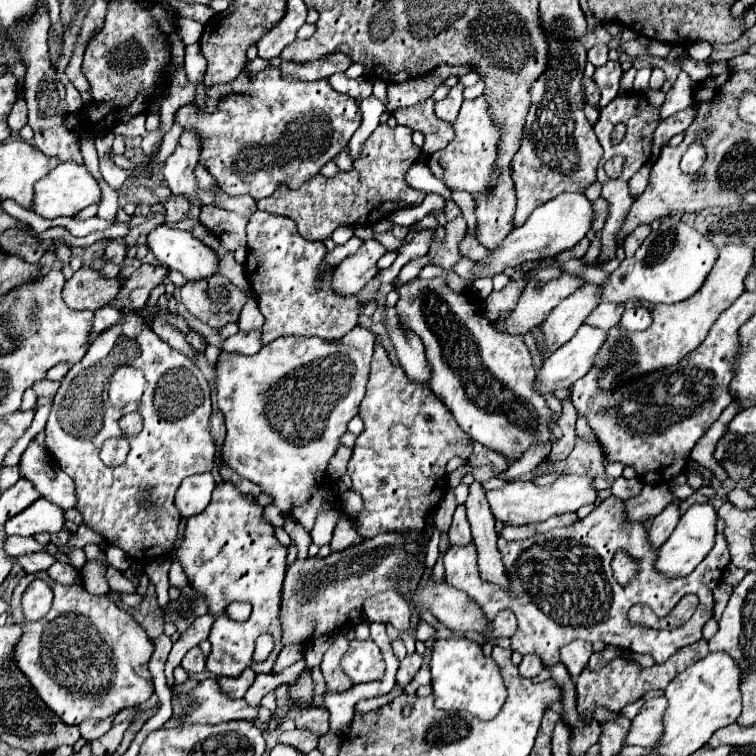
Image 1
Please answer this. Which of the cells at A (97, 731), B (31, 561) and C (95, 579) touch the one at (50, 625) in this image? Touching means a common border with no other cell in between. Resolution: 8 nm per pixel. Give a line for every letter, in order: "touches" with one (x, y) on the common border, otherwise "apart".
A: touches (95, 720)
B: touches (35, 572)
C: touches (92, 594)

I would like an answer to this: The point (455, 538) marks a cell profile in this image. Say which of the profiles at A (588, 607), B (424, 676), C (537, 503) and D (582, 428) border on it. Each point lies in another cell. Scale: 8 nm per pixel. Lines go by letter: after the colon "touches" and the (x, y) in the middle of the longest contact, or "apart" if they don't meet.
A: touches (460, 545)
B: apart
C: apart
D: apart

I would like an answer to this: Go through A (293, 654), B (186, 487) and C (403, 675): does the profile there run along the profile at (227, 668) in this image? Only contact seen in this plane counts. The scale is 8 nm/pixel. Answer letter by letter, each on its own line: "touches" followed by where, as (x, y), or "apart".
A: touches (276, 659)
B: touches (206, 505)
C: apart

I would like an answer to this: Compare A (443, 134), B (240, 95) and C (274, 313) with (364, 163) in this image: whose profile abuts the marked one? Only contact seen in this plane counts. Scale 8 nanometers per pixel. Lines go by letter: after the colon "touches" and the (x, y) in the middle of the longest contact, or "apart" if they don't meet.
A: touches (406, 126)
B: touches (289, 187)
C: touches (294, 222)

